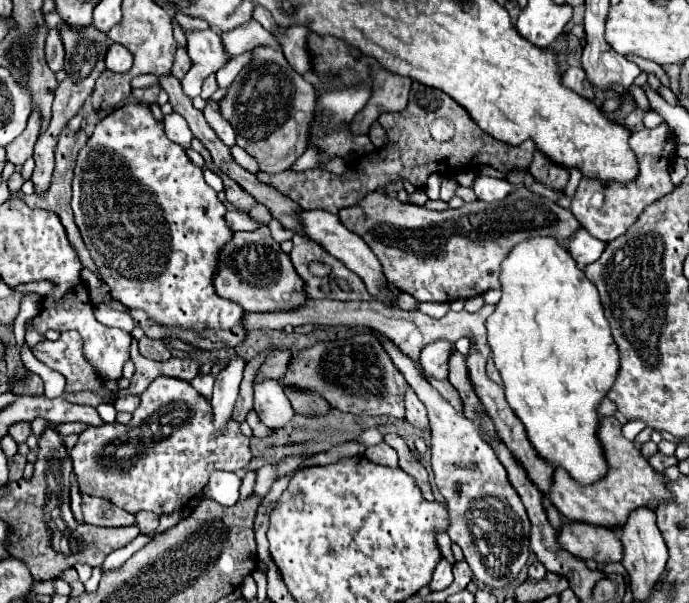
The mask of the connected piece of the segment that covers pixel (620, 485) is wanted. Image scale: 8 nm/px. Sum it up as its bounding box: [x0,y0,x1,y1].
[548,416,668,526]

